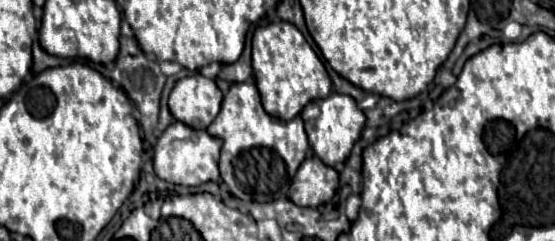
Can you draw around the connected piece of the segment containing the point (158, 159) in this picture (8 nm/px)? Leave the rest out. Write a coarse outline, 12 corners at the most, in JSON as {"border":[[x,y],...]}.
{"border":[[173,121],[155,143],[163,181],[221,183],[223,141]]}

